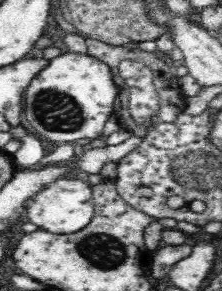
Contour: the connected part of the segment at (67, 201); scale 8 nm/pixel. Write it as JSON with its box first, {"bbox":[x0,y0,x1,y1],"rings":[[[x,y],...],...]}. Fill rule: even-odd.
{"bbox":[25,178,94,234],"rings":[[[59,178],[49,183],[39,195],[33,195],[25,200],[27,219],[35,223],[39,229],[45,229],[49,233],[72,234],[83,229],[94,216],[94,203],[92,202],[92,185],[85,181],[69,178]]]}

